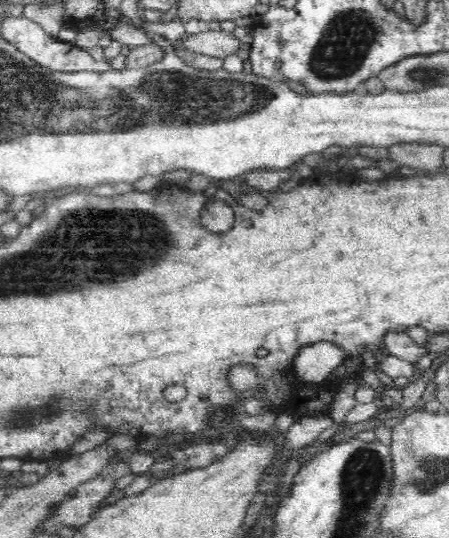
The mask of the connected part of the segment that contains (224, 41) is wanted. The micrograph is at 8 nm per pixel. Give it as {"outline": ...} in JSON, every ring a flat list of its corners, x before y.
{"outline":[[207,31,196,35,187,35,180,42,192,52,215,56,224,59,235,56,241,50,241,40,233,33,223,31]]}

